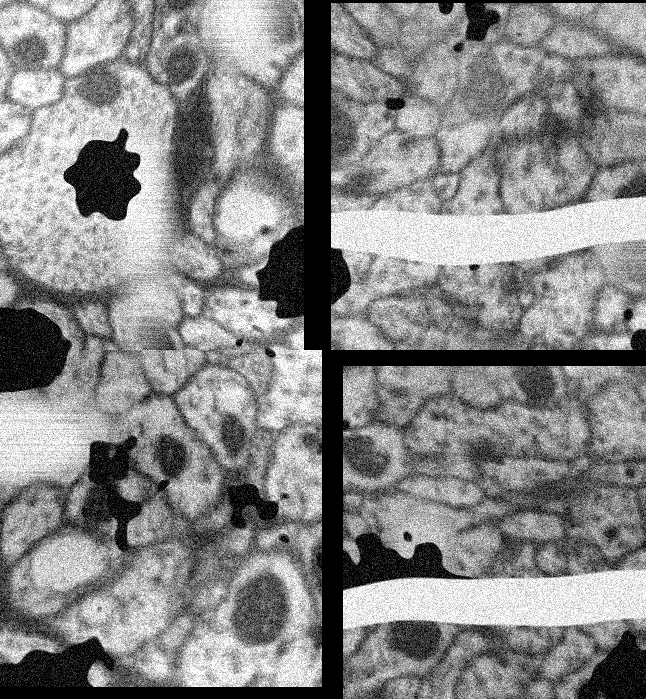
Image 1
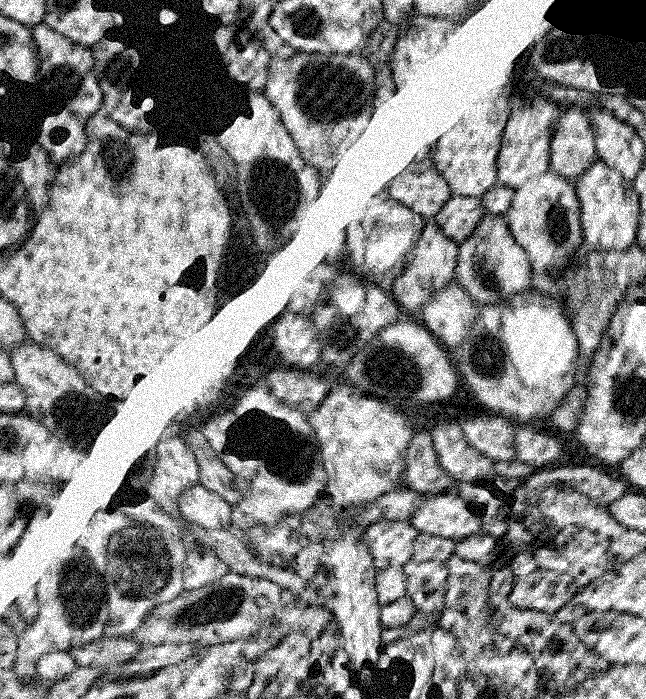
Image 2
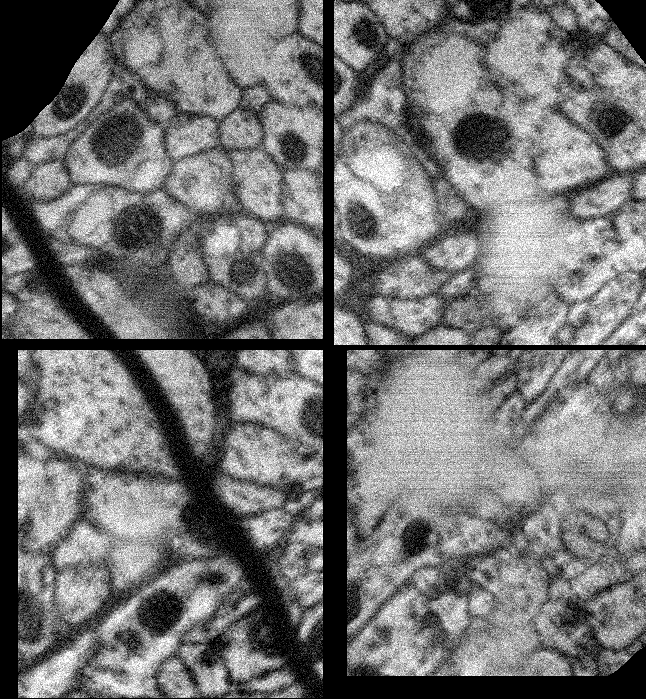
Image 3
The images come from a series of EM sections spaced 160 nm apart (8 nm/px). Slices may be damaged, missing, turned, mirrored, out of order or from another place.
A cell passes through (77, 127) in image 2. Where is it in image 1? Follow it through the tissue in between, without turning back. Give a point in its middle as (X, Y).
(38, 88)

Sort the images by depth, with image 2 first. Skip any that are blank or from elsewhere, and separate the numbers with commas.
2, 3, 1

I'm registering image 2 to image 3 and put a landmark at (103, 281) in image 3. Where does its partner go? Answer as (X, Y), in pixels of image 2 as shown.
(211, 221)

